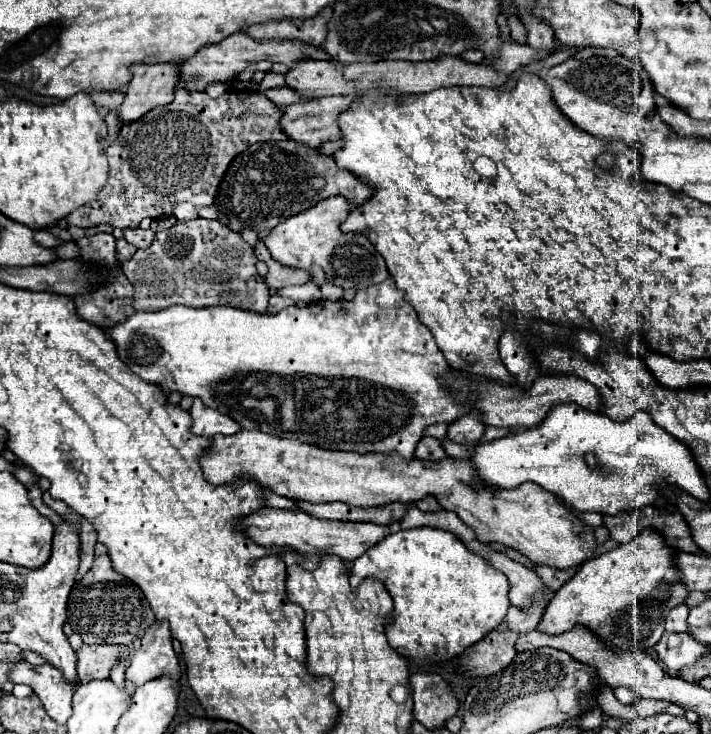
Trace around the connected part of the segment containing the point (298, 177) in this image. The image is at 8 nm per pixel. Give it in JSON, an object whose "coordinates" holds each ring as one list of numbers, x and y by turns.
{"coordinates":[[283,140,253,144,239,154,219,186,215,206,227,216,231,230,241,232,243,228,253,228,263,232,337,194,359,206,373,194,373,188,367,182,361,184,349,170,337,168,335,160,321,154,319,148]]}

